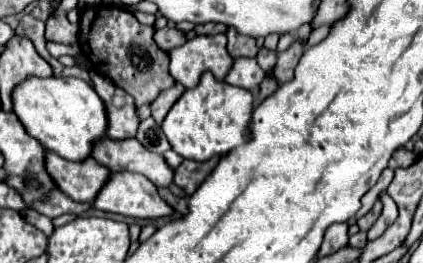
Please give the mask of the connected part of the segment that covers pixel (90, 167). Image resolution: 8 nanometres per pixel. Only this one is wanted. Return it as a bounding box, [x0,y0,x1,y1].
[45,152,111,204]

